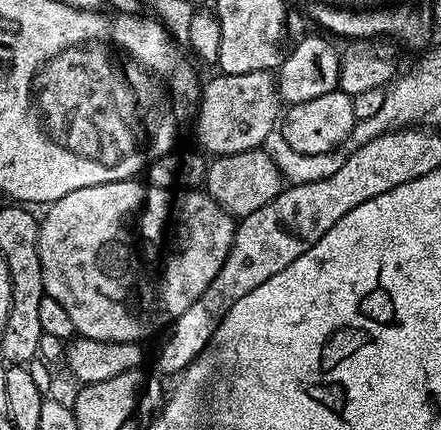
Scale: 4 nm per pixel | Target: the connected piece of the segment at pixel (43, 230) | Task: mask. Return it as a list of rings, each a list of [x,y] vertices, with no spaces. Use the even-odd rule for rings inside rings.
[[[139,178],[122,180],[121,182],[109,182],[101,186],[85,186],[81,190],[73,190],[73,194],[65,194],[65,198],[55,201],[42,213],[39,226],[39,253],[41,254],[41,278],[43,279],[43,291],[51,296],[63,307],[65,315],[71,319],[74,330],[80,336],[97,338],[101,342],[143,342],[146,336],[154,332],[162,333],[174,320],[217,278],[217,270],[225,262],[225,258],[231,249],[231,243],[235,240],[236,221],[229,215],[217,201],[208,196],[203,190],[179,190],[172,194],[165,188],[154,188]]]

